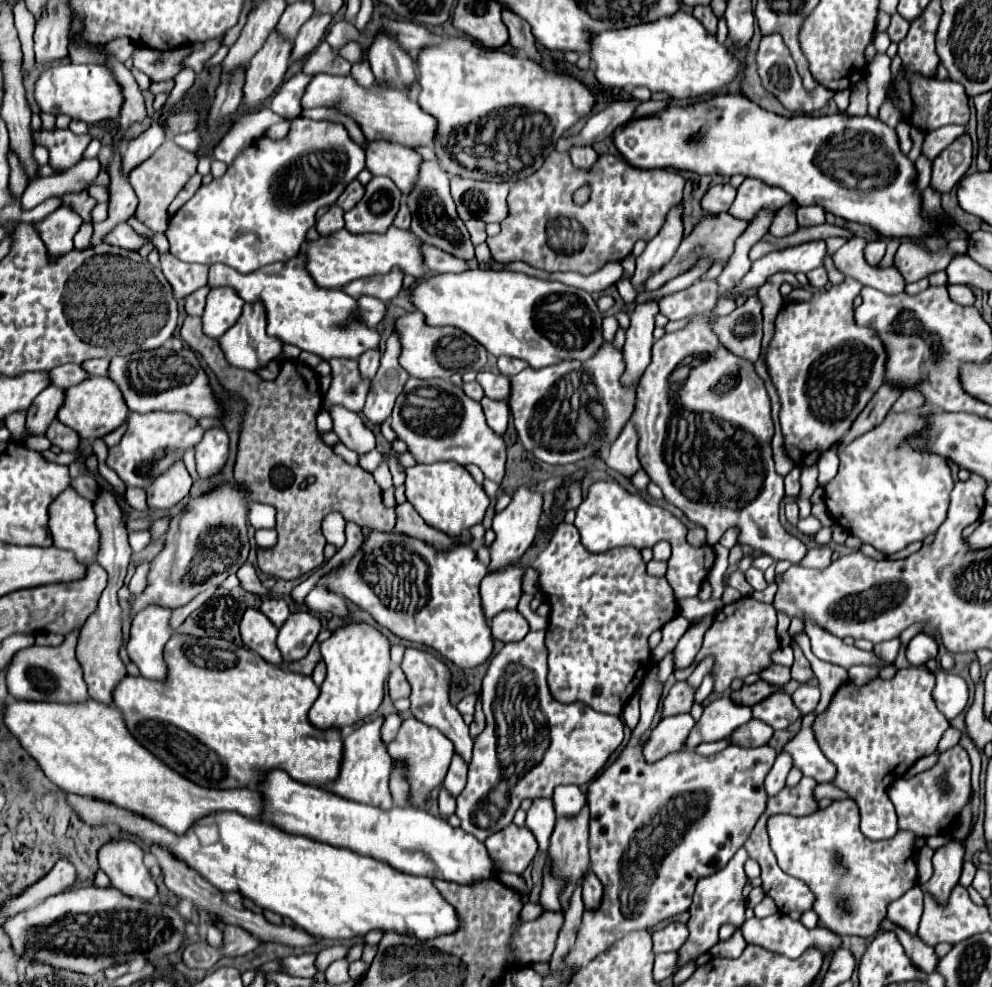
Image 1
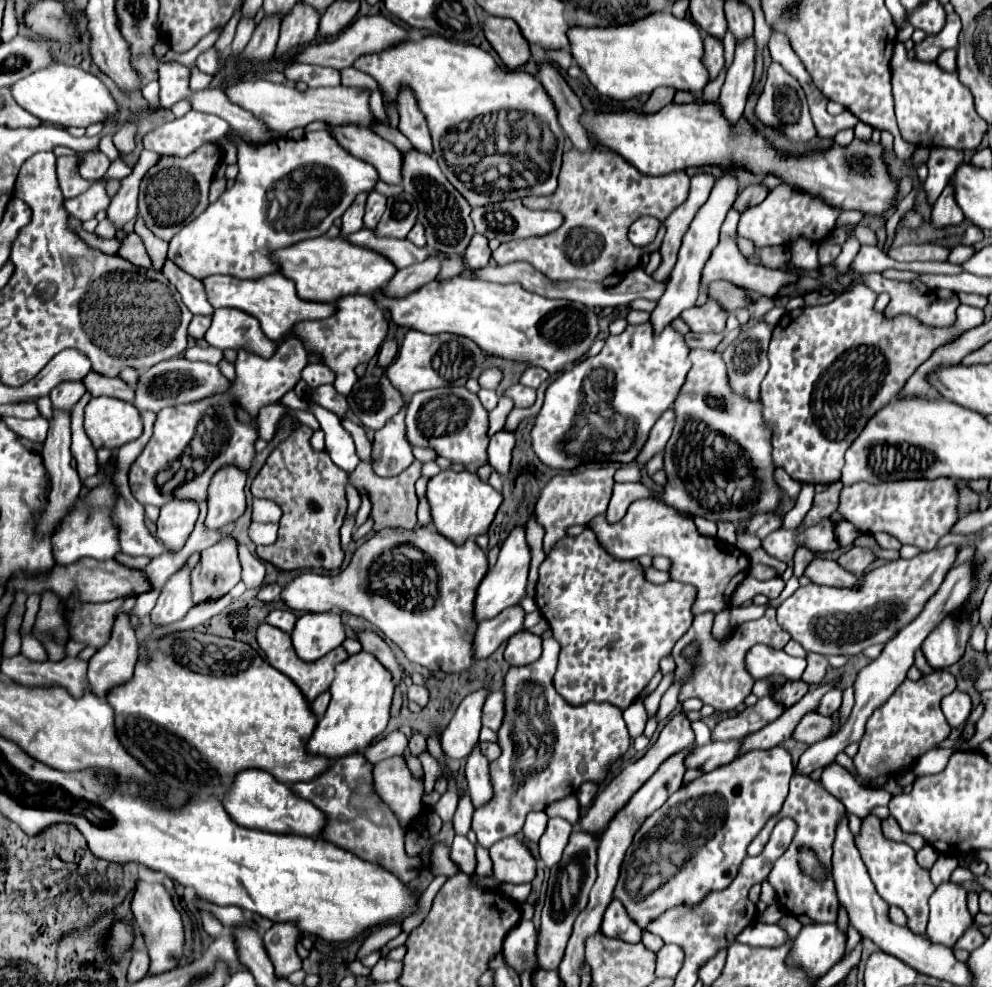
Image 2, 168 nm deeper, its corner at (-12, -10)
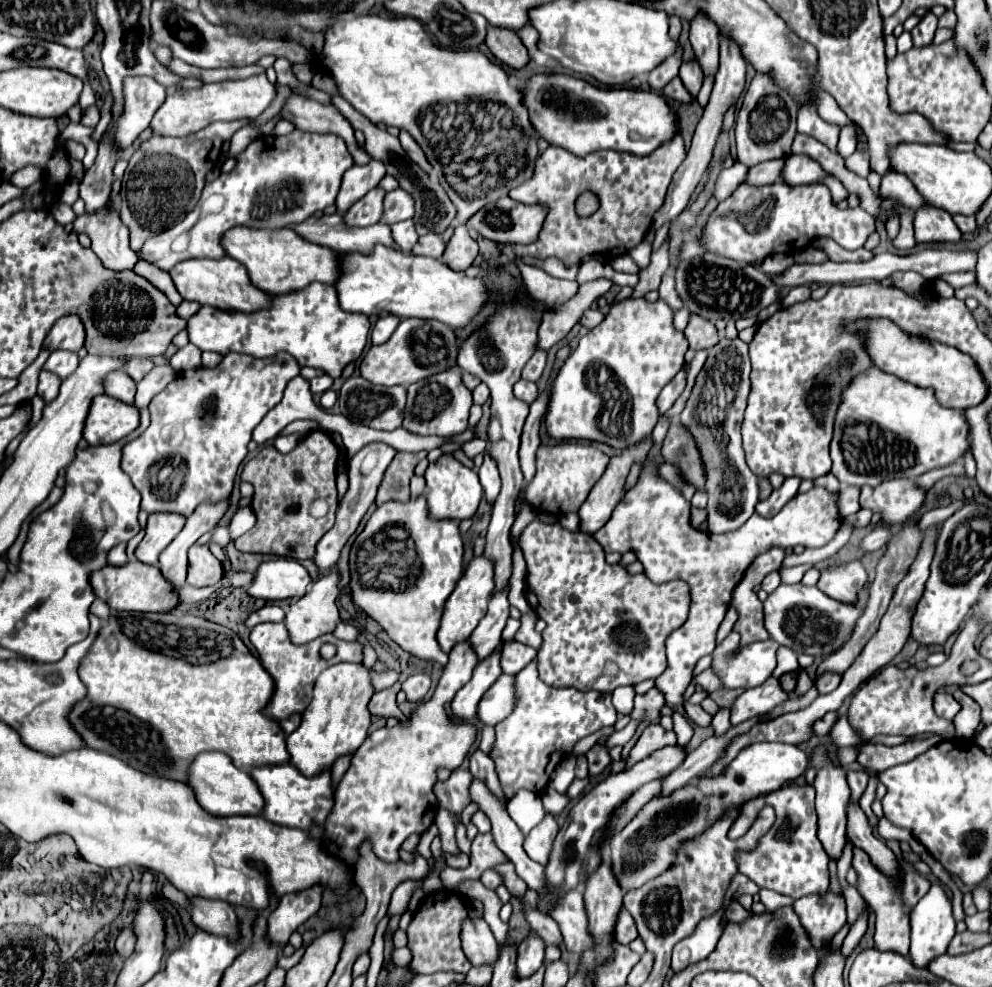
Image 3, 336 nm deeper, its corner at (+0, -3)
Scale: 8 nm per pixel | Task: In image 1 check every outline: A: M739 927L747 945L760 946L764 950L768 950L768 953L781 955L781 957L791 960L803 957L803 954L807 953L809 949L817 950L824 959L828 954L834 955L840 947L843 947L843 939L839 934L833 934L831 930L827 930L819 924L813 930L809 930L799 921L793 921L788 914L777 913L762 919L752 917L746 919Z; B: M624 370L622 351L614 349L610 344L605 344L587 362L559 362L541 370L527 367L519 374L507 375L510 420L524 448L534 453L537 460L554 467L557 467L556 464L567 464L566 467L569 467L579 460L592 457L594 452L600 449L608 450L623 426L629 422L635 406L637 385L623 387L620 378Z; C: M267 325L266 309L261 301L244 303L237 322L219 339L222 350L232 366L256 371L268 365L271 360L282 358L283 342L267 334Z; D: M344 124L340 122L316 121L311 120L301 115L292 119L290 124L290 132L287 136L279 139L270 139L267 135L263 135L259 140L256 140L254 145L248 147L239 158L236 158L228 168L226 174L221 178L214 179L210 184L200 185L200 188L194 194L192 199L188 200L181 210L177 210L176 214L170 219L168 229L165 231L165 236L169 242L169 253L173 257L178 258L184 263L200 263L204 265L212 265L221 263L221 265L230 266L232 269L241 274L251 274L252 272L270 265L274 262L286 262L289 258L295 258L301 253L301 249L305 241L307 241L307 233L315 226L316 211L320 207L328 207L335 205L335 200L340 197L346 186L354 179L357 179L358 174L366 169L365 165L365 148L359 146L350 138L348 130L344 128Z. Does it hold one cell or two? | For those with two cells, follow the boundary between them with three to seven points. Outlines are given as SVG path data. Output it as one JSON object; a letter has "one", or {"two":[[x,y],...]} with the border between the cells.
{"A":"one","B":"one","C":"one","D":"one"}

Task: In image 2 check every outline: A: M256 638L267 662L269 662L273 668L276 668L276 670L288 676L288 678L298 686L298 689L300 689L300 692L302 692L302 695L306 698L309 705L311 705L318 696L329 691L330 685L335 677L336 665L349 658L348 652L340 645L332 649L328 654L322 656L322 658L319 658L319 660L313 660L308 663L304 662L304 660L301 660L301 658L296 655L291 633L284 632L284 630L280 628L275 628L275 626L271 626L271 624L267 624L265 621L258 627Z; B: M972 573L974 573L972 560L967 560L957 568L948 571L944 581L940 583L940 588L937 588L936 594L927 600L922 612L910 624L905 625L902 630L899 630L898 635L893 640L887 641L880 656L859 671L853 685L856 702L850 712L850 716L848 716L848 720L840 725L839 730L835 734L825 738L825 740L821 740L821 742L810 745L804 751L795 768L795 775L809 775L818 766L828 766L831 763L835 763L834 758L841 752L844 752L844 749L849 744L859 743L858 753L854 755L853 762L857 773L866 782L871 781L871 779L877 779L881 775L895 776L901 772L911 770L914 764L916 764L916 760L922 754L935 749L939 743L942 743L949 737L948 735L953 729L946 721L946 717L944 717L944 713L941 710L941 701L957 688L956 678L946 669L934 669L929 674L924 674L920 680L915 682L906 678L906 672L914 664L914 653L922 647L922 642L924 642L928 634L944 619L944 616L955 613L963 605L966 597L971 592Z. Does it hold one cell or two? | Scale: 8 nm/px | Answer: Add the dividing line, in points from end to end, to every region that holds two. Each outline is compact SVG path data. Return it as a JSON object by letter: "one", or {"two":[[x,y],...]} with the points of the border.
{"A":"one","B":{"two":[[905,677],[867,718],[859,743]]}}

